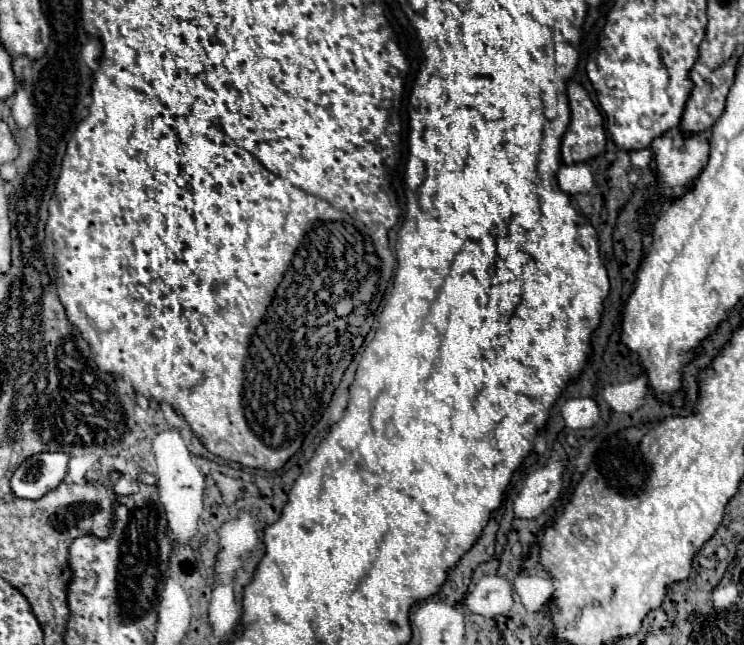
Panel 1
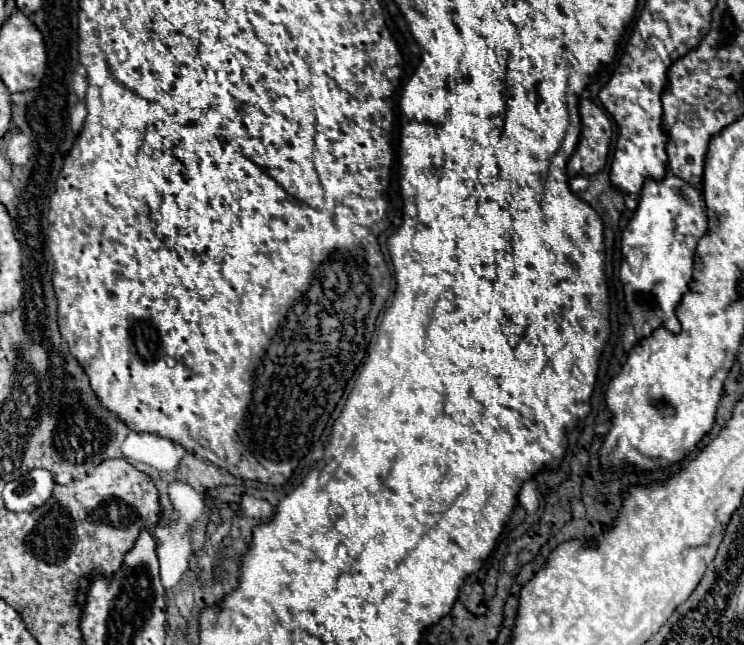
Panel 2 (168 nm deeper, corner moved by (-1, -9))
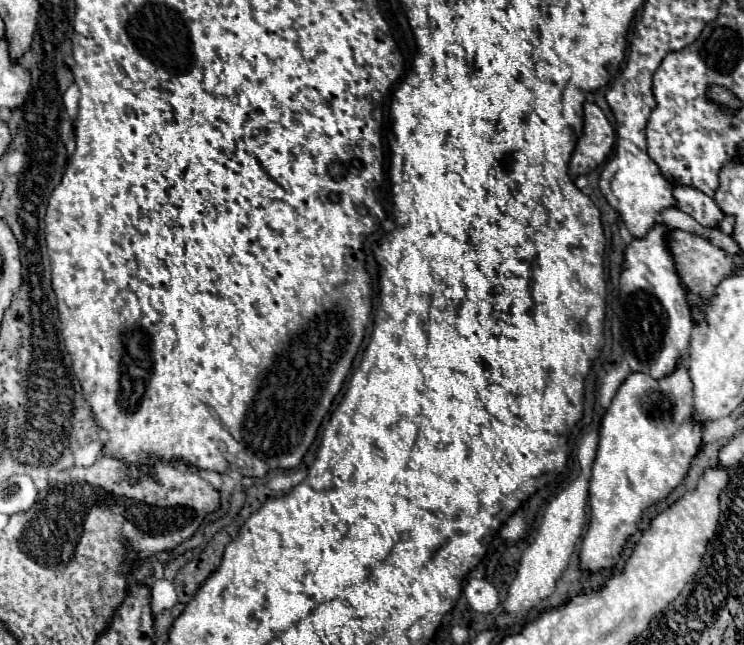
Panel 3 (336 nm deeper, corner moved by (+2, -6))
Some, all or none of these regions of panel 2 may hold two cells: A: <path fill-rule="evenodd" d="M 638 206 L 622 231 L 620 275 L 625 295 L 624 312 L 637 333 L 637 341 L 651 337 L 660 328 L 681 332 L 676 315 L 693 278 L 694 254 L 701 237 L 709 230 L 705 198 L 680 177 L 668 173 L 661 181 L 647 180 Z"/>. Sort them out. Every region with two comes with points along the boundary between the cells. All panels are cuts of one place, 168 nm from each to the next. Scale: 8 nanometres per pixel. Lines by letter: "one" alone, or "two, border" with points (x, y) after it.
A: one

